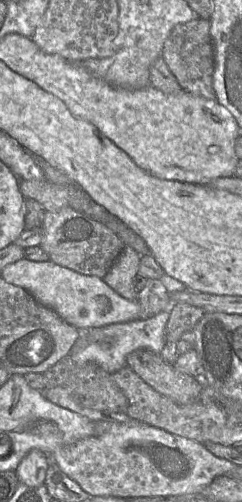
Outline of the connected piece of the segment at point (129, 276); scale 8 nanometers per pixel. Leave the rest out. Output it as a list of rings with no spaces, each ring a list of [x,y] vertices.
[[[125,247],[103,281],[125,299],[135,300],[135,277],[138,274],[140,259],[141,256],[133,248]]]

